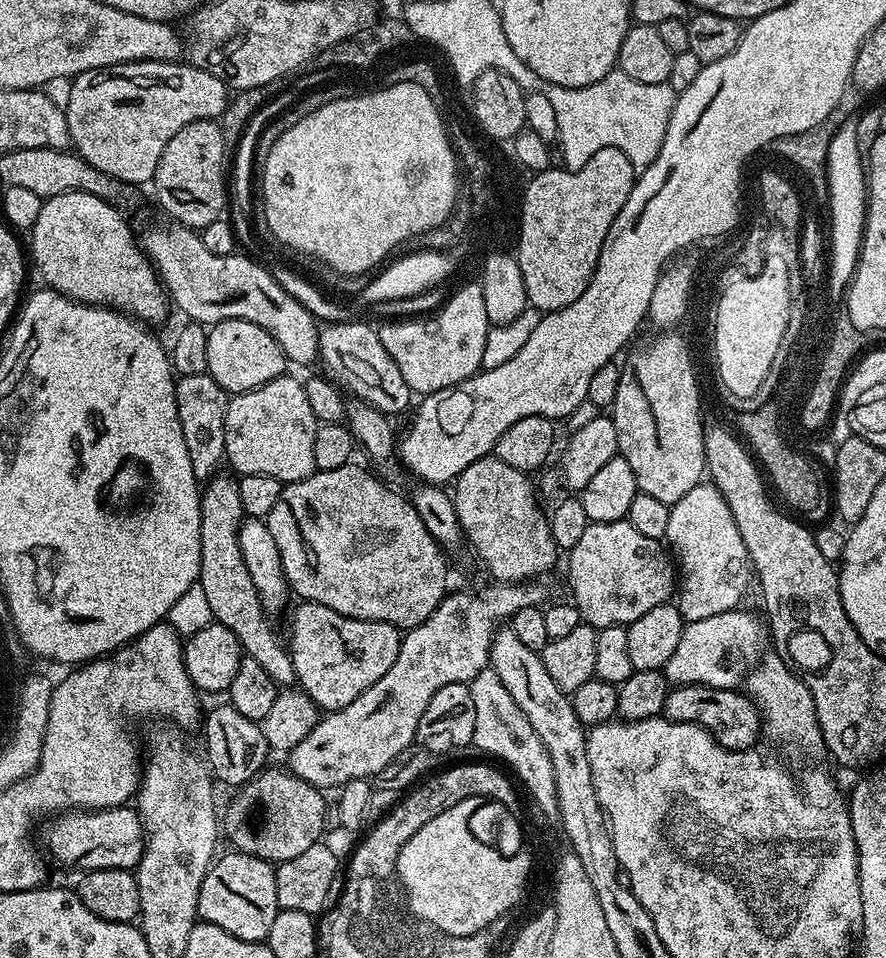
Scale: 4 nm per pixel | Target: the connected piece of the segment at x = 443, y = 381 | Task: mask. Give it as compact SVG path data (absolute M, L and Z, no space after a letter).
M479 283L464 284L445 299L437 311L410 320L390 320L376 328L386 354L394 358L394 366L406 378L406 386L421 397L458 386L481 371L483 351L490 329L486 318L486 302Z

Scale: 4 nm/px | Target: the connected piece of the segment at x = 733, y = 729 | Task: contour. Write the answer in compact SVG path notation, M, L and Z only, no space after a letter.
M681 684L673 687L664 703L662 715L665 720L702 726L722 747L732 752L751 749L755 745L752 743L762 734L760 712L743 691L715 688L709 684Z

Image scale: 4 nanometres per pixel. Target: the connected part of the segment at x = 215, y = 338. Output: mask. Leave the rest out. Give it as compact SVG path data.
M227 320L211 325L208 328L206 342L206 362L208 363L207 375L212 376L214 382L218 382L218 386L222 386L229 394L249 392L274 378L285 375L286 372L284 368L286 357L284 351L278 346L278 342L274 342L274 338L270 338L270 334L262 330L262 326L254 326L254 322L249 320Z

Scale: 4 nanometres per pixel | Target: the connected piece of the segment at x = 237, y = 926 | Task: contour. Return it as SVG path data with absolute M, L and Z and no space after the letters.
M228 850L222 856L209 868L202 882L202 890L198 894L199 919L234 934L234 938L267 941L270 926L274 926L274 918L280 911L278 889L274 886L275 867L269 861L245 852Z

